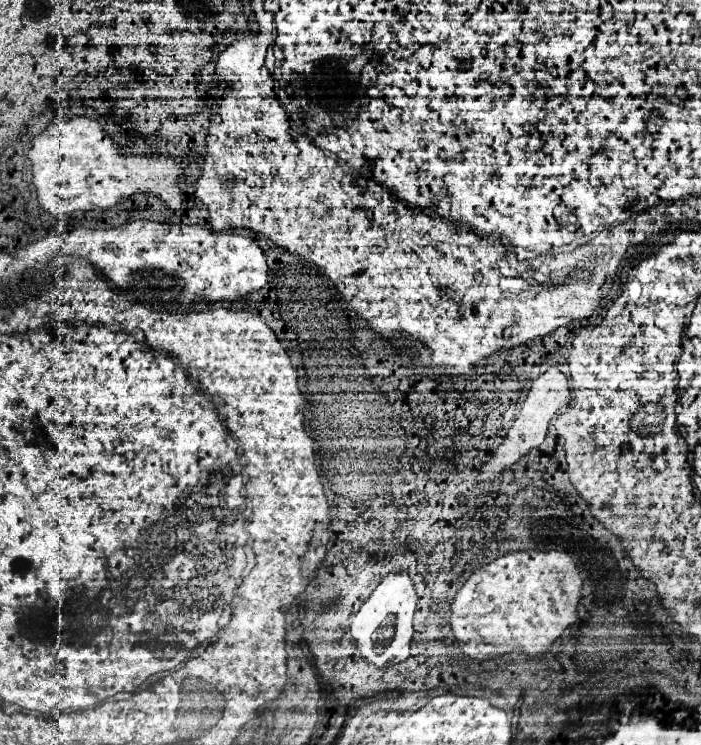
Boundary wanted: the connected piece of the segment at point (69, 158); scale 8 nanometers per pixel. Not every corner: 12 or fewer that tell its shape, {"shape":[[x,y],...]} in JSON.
{"shape":[[89,118],[55,120],[27,158],[39,206],[179,208],[185,164],[129,156]]}

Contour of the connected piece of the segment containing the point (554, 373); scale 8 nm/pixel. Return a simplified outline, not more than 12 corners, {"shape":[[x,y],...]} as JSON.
{"shape":[[551,366],[533,382],[503,444],[477,480],[495,480],[569,404],[567,376]]}

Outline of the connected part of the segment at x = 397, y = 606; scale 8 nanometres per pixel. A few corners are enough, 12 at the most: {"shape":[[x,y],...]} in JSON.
{"shape":[[389,572],[351,624],[365,660],[407,660],[417,602]]}

